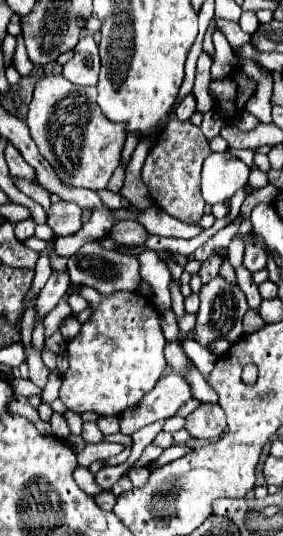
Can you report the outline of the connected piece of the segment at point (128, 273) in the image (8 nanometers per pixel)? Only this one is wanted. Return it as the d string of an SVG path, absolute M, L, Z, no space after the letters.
M97 241L83 245L75 255L71 255L67 269L73 283L89 285L103 295L113 295L117 291L137 291L139 287L139 259L117 251L107 251Z

